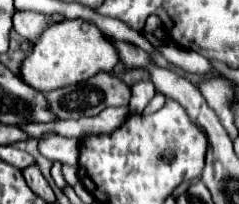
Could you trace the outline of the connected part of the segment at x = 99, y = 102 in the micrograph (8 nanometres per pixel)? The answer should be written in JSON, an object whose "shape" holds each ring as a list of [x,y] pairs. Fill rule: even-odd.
{"shape":[[[101,72],[85,82],[43,92],[43,96],[59,120],[77,120],[83,116],[97,116],[109,106],[127,106],[131,88],[117,76]]]}

